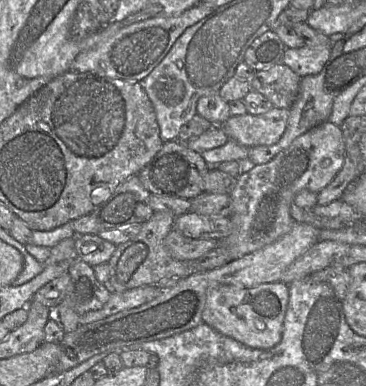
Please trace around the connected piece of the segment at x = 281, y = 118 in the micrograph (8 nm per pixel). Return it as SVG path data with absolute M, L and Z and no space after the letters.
M273 107L270 111L260 115L252 115L247 112L244 115L230 116L221 126L229 139L251 148L278 142L286 129L288 117L289 109Z

